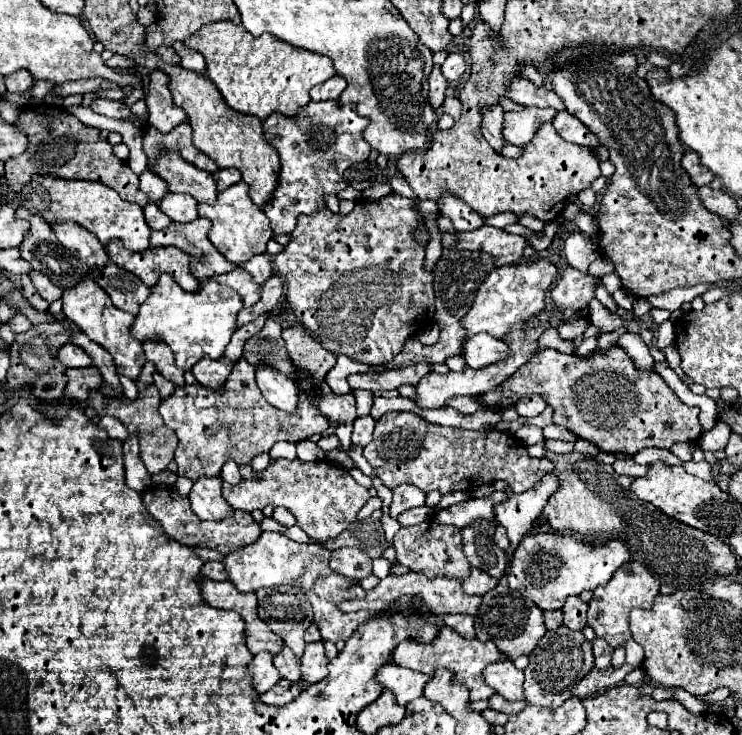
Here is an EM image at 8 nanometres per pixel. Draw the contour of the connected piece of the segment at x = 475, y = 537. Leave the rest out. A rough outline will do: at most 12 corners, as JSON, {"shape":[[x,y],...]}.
{"shape":[[496,524],[462,530],[472,568],[502,580],[508,556],[494,544]]}

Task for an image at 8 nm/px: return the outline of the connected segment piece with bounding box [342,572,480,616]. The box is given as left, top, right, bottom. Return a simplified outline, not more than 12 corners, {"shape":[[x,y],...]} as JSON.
{"shape":[[418,572],[386,576],[342,612],[384,610],[400,596],[420,598],[436,614],[478,612],[480,596],[466,596],[460,580],[428,580]]}

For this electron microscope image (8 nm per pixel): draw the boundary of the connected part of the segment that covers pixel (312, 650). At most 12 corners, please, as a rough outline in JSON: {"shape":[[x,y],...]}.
{"shape":[[324,642],[308,644],[302,680],[316,684],[328,676]]}

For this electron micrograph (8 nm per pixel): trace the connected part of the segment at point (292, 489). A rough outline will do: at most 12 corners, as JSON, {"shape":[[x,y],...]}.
{"shape":[[270,460],[224,482],[232,508],[284,506],[316,542],[338,538],[370,498],[326,460]]}

